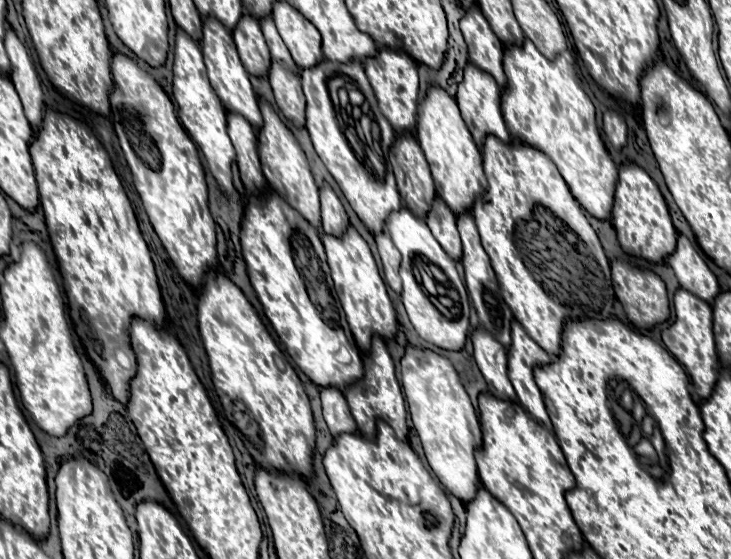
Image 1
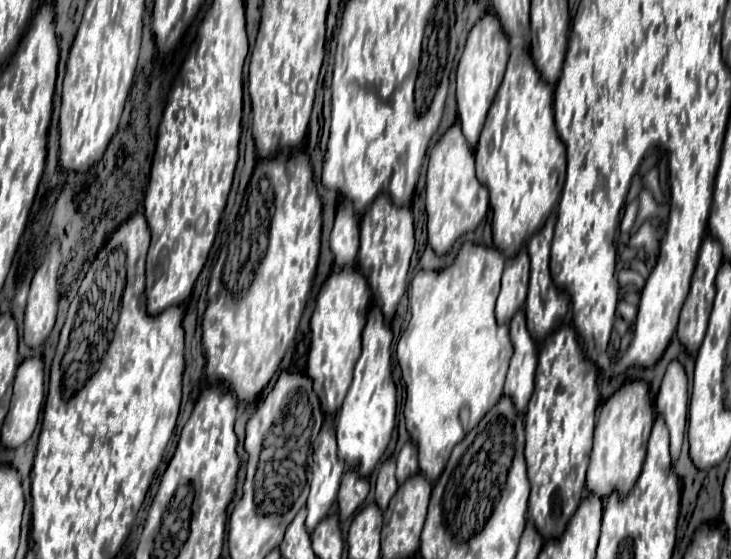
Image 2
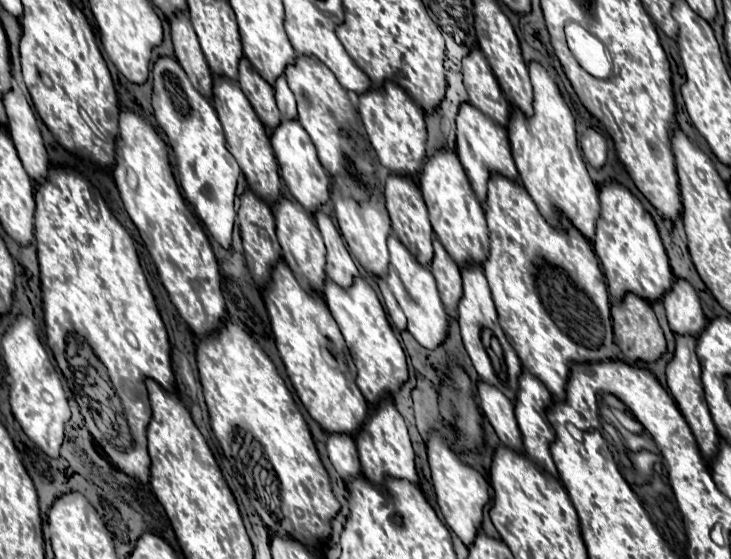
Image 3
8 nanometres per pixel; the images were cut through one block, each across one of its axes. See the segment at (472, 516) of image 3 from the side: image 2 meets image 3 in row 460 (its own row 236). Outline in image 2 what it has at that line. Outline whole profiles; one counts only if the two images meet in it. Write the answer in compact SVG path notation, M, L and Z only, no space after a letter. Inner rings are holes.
M454 124L430 150L426 176L426 214L428 214L428 244L438 256L446 256L454 242L478 228L488 212L488 190L478 182L474 170L474 150L462 136L460 124Z

